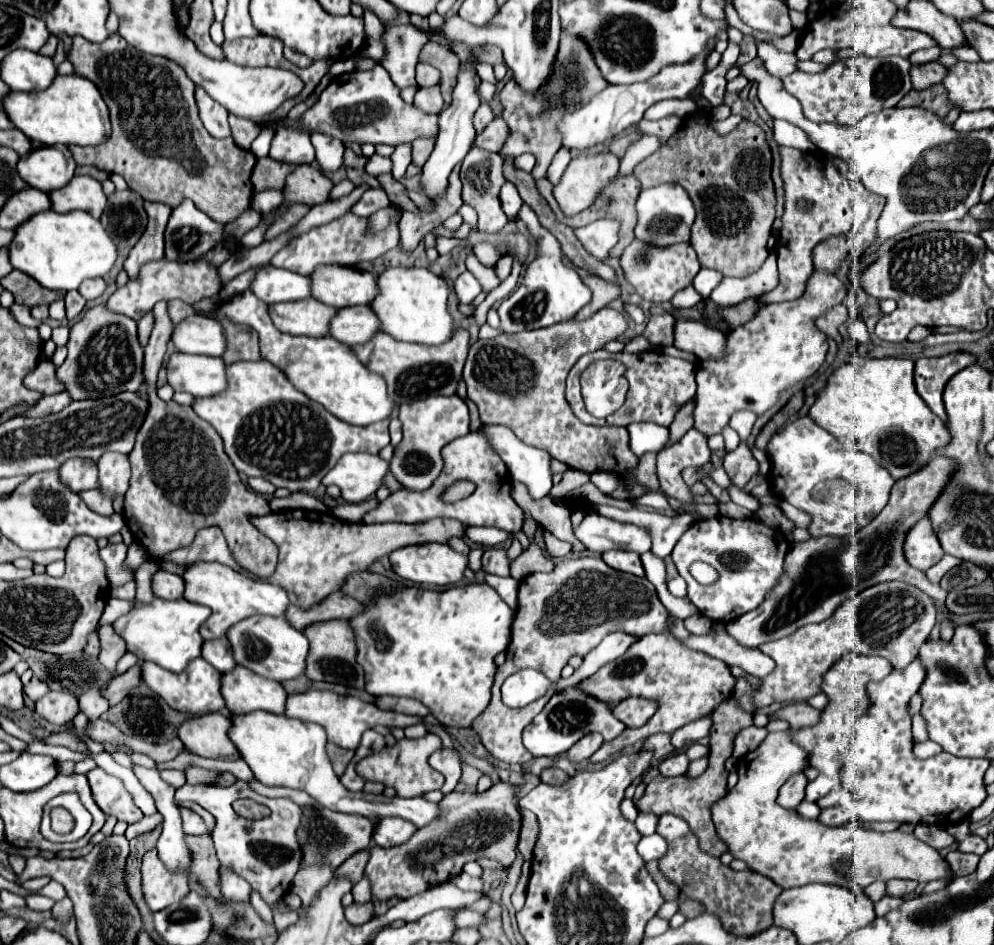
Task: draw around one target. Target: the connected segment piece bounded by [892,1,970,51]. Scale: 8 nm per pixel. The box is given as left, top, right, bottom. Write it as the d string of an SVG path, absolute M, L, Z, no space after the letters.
M910 1L904 9L896 13L892 25L916 29L930 35L942 51L952 51L960 45L970 45L964 39L958 21L950 15L940 13L930 1Z

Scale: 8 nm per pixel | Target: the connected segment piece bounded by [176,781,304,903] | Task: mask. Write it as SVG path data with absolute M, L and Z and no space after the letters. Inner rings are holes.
M236 781L228 787L220 785L184 785L176 791L178 801L196 801L206 811L210 811L216 819L216 827L212 831L212 839L216 845L216 853L222 865L232 865L238 875L242 875L254 889L258 889L266 903L278 899L292 885L294 875L302 867L302 847L298 841L298 827L302 823L302 807L290 799L268 799L254 793L246 781ZM238 797L250 797L254 801L266 803L270 807L270 815L258 821L244 819L236 815L232 809L232 801Z

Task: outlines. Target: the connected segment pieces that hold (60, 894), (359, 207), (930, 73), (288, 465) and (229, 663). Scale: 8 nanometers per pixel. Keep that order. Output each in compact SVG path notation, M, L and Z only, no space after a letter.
M50 881L46 887L42 887L42 889L40 889L36 894L46 895L46 897L50 897L50 899L54 899L54 901L58 901L58 899L64 899L64 897L66 897L64 887L62 887L60 883L56 883L56 881Z
M368 189L362 197L360 197L360 201L350 209L354 215L358 215L358 217L368 217L368 215L372 215L374 211L378 211L378 209L382 209L382 207L386 207L390 203L390 199L388 199L388 195L384 193L384 189Z
M930 61L924 65L912 65L912 69L910 69L912 87L914 89L926 89L934 83L940 83L946 73L948 73L948 67L944 67L938 61Z
M244 361L228 365L228 389L224 395L200 397L194 401L192 409L222 435L226 455L238 467L238 471L248 477L264 477L274 487L286 487L290 491L312 493L344 453L380 453L380 449L390 443L388 421L378 421L366 427L348 425L328 413L320 403L300 393L290 379L268 361Z
M214 639L214 641L204 641L202 647L202 657L220 673L228 673L236 667L236 659L232 659L232 647L228 639Z

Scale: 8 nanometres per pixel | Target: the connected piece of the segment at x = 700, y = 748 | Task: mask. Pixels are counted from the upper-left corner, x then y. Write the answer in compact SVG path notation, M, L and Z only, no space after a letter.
M692 743L692 745L688 745L686 747L686 757L690 759L690 761L694 761L694 759L700 759L700 757L706 757L708 755L708 747L706 745L702 745L702 743Z

